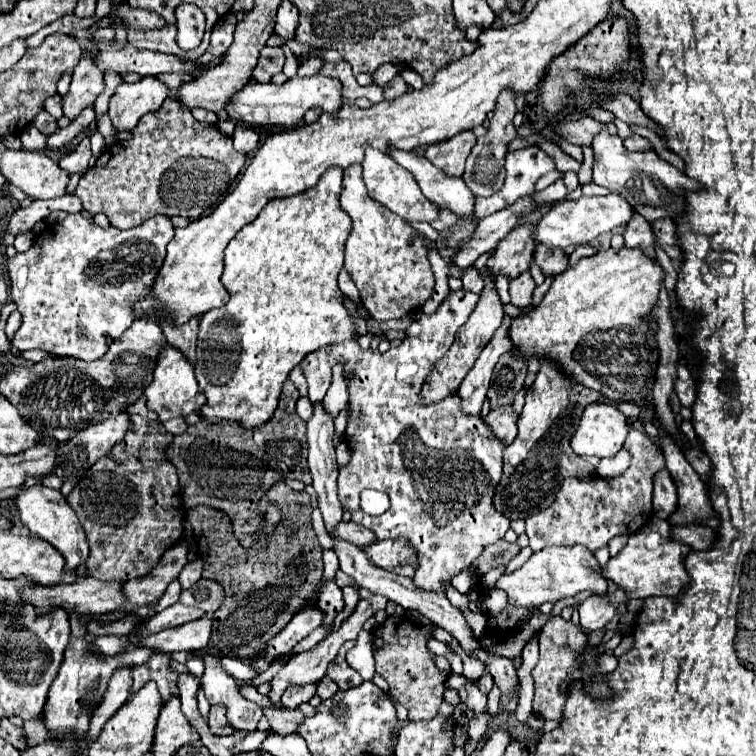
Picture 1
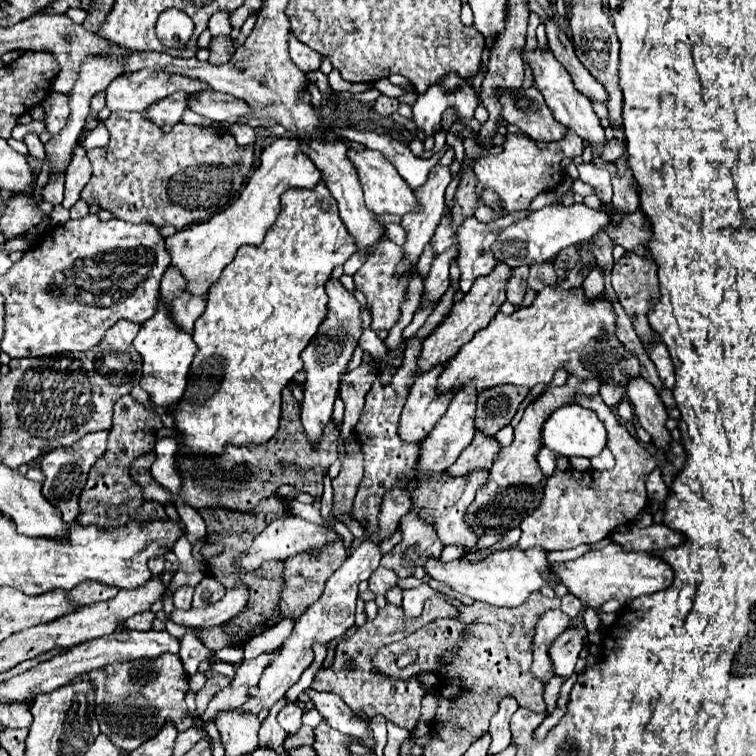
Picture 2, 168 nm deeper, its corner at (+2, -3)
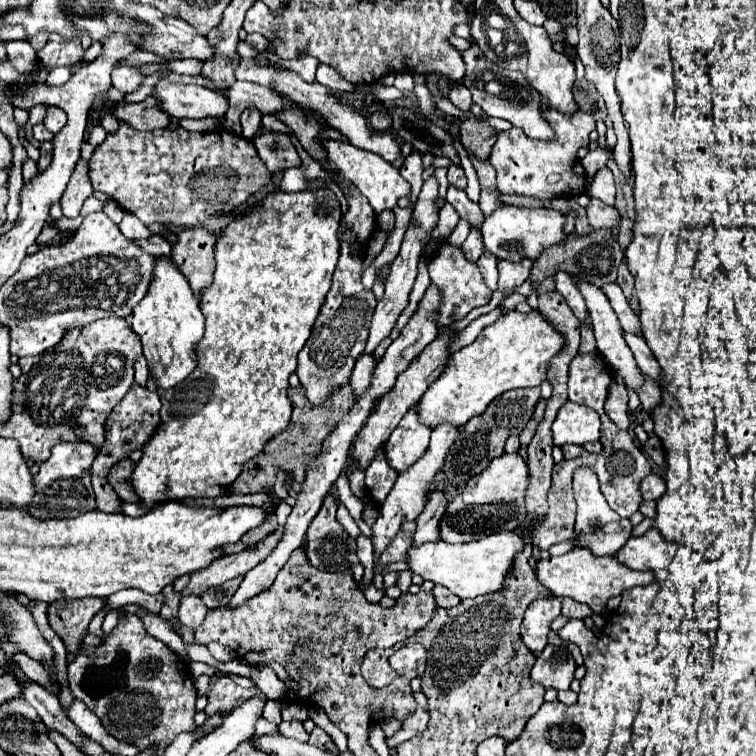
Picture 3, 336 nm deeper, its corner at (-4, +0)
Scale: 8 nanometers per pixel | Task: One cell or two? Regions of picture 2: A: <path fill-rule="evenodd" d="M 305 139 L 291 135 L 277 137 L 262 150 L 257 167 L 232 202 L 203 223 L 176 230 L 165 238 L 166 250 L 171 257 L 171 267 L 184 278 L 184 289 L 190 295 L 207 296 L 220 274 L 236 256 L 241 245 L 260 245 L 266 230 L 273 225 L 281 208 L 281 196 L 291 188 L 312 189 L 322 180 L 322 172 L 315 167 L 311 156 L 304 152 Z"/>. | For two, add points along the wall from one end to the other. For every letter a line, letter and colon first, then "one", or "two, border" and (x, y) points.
A: one

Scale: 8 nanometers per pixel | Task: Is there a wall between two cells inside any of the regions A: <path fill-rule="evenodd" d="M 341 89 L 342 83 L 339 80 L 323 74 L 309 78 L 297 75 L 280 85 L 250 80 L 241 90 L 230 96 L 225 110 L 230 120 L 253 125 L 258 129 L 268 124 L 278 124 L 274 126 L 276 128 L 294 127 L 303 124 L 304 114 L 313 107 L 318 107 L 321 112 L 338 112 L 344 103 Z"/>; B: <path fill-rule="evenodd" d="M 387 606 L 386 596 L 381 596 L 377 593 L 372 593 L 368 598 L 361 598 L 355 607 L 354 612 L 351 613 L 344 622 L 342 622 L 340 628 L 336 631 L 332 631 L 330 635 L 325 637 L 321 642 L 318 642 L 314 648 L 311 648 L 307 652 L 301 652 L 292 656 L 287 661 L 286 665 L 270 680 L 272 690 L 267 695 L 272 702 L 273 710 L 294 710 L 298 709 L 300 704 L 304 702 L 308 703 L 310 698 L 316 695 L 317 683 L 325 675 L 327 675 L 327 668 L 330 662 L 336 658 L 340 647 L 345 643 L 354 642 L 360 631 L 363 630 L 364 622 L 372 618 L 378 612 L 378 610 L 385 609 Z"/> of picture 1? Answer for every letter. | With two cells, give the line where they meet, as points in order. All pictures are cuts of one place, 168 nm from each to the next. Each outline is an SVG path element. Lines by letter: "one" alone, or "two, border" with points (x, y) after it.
A: one
B: two, border (316, 683), (290, 685), (280, 698), (283, 708)

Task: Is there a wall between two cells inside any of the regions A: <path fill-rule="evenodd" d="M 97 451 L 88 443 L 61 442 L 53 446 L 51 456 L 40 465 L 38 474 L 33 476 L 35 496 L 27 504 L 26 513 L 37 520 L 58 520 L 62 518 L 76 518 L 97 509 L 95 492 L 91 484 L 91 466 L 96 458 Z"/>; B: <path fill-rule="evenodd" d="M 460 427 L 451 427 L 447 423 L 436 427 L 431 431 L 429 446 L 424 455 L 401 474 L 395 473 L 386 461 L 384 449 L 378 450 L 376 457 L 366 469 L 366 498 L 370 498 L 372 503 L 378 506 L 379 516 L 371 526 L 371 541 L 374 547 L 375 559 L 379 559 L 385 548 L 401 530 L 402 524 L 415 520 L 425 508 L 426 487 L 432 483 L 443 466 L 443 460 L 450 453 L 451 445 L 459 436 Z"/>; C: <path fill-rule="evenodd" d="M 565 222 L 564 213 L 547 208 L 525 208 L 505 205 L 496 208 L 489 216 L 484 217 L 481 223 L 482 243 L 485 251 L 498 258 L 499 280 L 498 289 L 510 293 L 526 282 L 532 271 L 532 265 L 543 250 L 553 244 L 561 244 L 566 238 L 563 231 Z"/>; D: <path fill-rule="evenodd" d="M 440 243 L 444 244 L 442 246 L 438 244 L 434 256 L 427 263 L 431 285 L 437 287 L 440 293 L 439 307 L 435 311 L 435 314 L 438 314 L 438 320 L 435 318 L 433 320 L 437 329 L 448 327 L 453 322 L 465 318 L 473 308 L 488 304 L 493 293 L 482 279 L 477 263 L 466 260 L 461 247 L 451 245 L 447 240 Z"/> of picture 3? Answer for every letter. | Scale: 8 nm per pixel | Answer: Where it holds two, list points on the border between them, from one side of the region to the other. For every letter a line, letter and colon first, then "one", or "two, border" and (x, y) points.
A: one
B: two, border (399, 474), (388, 494), (378, 506)
C: two, border (498, 259), (518, 260), (525, 257), (533, 260)
D: one

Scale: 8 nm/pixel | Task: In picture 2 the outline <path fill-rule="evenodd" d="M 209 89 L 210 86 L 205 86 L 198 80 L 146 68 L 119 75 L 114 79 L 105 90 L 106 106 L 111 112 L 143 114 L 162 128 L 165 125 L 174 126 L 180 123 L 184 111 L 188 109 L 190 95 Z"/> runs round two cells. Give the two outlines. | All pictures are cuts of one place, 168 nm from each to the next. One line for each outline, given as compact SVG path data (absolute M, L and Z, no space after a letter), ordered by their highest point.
M140 69L132 73L119 75L110 85L108 85L106 93L106 106L111 112L139 113L151 110L156 103L160 102L164 97L173 95L174 93L185 91L189 95L196 92L203 92L211 89L210 86L205 86L203 82L189 79L183 75L169 74L162 71L154 71Z
M185 91L168 95L156 103L156 106L153 106L151 110L144 111L143 115L158 127L174 126L180 123L184 111L188 109L189 97L190 95Z

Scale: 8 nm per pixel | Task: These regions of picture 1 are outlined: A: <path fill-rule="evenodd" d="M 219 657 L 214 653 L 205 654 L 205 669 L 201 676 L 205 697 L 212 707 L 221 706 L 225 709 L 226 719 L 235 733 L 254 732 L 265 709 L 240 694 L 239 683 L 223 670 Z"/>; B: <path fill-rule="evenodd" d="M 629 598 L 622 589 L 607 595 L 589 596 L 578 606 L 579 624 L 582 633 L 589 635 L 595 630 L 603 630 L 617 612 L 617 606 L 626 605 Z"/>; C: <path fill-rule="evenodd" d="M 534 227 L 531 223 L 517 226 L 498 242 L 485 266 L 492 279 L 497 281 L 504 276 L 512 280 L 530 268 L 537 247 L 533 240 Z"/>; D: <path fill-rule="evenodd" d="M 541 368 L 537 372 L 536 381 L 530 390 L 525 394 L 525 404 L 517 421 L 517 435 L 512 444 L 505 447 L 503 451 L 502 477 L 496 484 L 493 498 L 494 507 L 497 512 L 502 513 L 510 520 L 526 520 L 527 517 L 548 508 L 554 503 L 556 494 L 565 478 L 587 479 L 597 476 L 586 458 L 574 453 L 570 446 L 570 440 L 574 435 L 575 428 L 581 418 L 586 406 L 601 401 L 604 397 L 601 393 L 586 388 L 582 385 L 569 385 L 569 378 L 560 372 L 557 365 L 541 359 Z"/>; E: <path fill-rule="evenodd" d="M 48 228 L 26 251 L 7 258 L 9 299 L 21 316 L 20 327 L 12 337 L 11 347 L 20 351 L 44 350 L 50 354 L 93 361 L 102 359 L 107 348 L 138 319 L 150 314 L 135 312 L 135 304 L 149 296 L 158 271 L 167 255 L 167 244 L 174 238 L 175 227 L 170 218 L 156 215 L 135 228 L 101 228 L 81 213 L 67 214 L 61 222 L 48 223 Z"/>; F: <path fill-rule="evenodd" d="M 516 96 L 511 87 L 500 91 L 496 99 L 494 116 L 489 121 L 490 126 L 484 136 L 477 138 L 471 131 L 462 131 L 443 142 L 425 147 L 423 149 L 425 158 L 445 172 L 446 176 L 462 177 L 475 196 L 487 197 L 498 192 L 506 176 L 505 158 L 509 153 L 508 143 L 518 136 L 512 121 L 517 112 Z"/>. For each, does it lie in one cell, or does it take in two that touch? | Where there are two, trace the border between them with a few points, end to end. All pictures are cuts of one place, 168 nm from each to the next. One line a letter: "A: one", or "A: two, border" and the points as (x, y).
A: one
B: one
C: one
D: one
E: one
F: two, border (477, 138), (465, 159), (462, 176)

